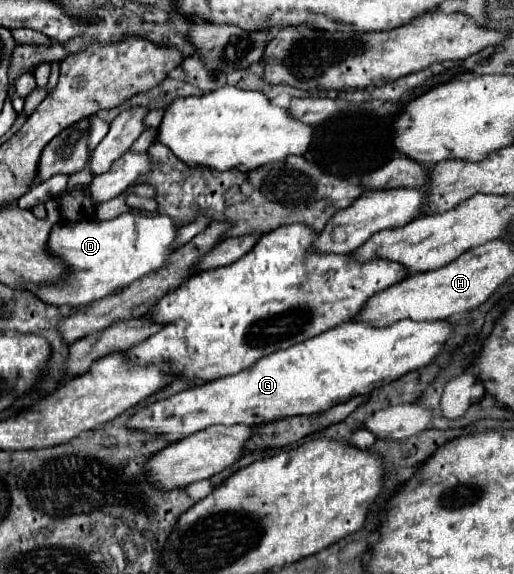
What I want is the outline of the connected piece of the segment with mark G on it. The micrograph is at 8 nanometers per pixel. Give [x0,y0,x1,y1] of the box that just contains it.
[125,320,453,442]

